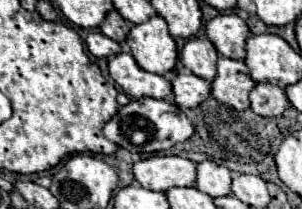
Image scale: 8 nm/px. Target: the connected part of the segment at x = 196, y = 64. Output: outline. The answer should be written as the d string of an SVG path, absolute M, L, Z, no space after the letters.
M190 38L180 52L180 60L188 70L192 70L200 78L204 78L204 80L216 78L218 52L208 38L206 40Z

